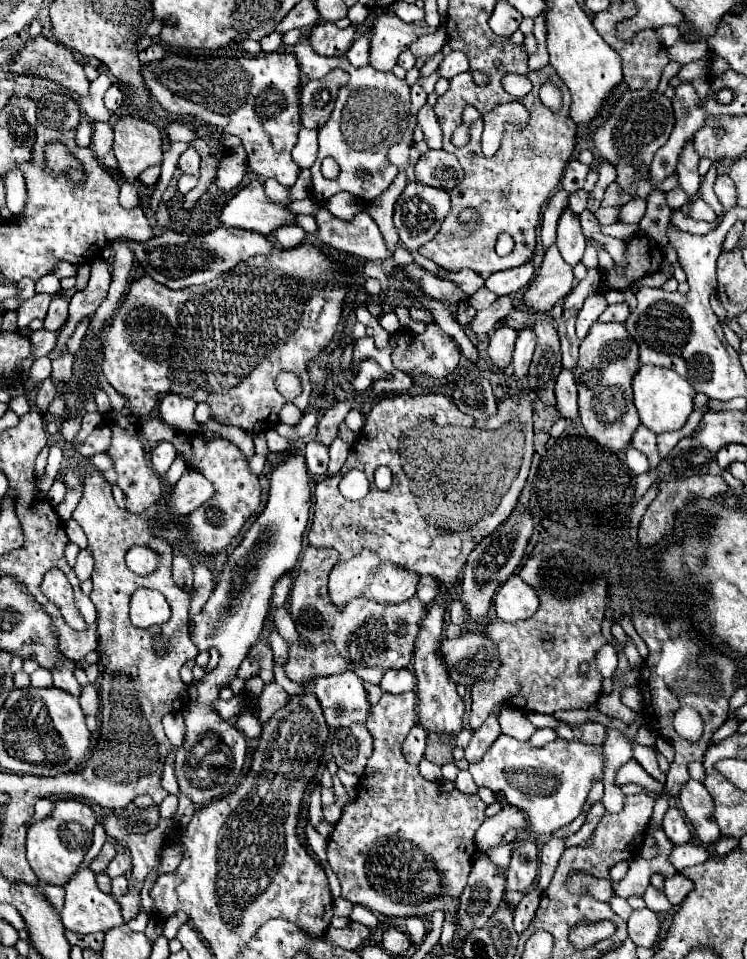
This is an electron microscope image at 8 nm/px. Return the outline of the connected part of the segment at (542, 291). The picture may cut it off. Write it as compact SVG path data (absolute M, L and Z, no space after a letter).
M551 245L545 253L539 275L525 291L525 305L539 311L551 311L551 307L565 299L573 289L573 267L561 257L557 245Z

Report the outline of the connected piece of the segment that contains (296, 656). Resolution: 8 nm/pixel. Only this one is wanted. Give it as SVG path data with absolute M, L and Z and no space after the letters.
M309 545L303 553L297 581L293 583L289 597L289 613L301 641L289 645L285 673L291 681L303 685L315 677L351 669L361 679L379 685L385 671L409 665L419 631L419 617L423 617L425 605L417 597L399 605L379 605L375 601L355 599L343 611L337 611L327 597L327 577L335 563L335 549L315 549Z

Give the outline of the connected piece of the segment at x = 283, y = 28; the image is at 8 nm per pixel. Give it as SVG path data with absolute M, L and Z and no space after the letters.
M301 1L287 13L287 17L279 23L281 33L287 33L289 29L311 29L319 23L319 11L313 1Z

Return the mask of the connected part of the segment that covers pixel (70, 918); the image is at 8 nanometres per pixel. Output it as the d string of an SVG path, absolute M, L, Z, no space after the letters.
M91 865L81 867L75 877L65 885L65 907L63 907L63 925L67 931L75 931L81 935L89 935L89 933L97 933L97 931L111 931L113 927L121 927L123 925L123 913L121 913L121 905L117 901L113 901L107 893L99 891L97 883L95 883L95 875L91 871Z

